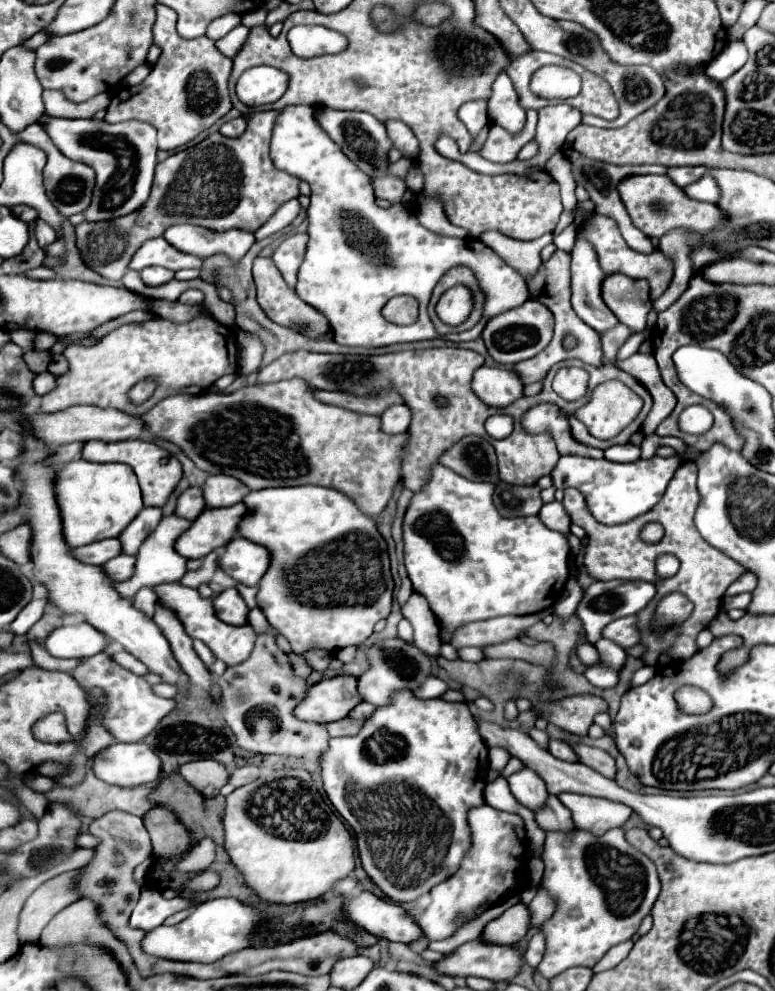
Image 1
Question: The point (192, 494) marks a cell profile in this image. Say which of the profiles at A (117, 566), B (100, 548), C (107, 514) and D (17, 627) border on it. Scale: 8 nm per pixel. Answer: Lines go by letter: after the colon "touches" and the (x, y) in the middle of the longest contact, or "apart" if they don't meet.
A: apart
B: apart
C: apart
D: apart

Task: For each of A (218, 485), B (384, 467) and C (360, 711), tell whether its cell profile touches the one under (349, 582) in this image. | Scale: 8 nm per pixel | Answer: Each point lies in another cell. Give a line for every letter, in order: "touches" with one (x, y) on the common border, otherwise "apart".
A: touches (246, 496)
B: touches (321, 486)
C: apart

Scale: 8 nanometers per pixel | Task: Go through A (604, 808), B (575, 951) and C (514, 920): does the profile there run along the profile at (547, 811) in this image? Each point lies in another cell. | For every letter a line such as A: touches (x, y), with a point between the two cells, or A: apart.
A: touches (568, 809)
B: touches (559, 831)
C: apart

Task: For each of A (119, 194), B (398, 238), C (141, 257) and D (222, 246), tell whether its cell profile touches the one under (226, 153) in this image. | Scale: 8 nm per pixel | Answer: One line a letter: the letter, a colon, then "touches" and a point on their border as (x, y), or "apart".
A: touches (135, 209)
B: touches (271, 157)
C: touches (141, 246)
D: touches (209, 228)

